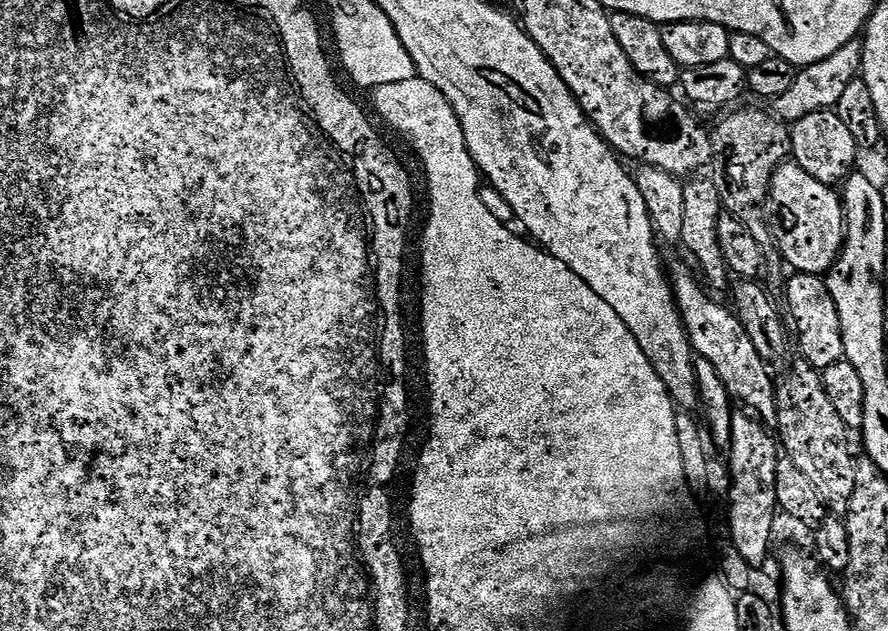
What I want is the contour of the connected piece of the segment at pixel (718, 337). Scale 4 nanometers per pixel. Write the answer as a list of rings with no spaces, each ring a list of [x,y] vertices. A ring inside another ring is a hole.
[[[684,264],[670,268],[670,283],[693,353],[713,364],[714,370],[718,370],[718,378],[722,378],[726,390],[737,405],[755,414],[765,425],[775,425],[777,381],[772,380],[768,373],[771,372],[770,366],[762,354],[758,354],[754,342],[750,342],[750,334],[746,334],[735,311],[728,306],[723,308],[718,301],[711,300],[709,289],[702,283],[701,277],[696,274],[692,276],[691,270]]]

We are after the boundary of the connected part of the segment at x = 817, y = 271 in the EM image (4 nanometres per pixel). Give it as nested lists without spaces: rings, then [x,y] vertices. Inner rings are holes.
[[[795,162],[781,164],[772,175],[768,202],[766,205],[766,223],[770,229],[771,239],[776,240],[784,260],[793,269],[793,273],[805,272],[811,276],[823,277],[832,269],[832,264],[840,257],[840,249],[844,247],[844,201],[841,193],[833,185],[818,182],[818,178],[810,178],[802,166]]]

